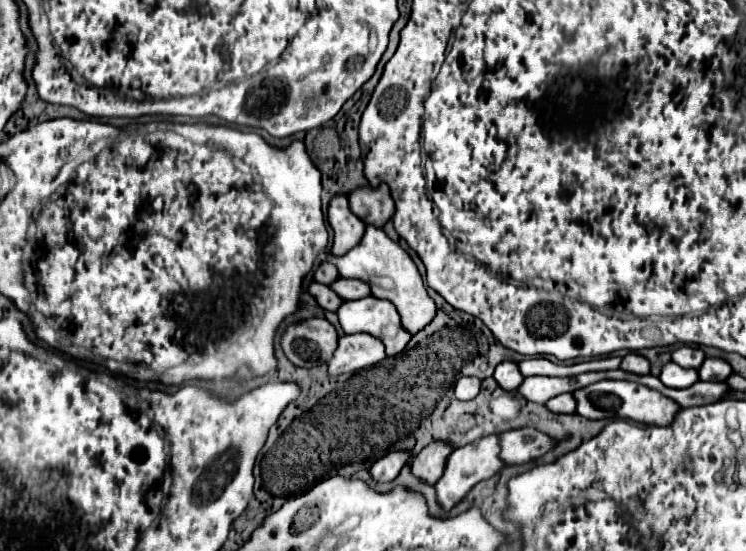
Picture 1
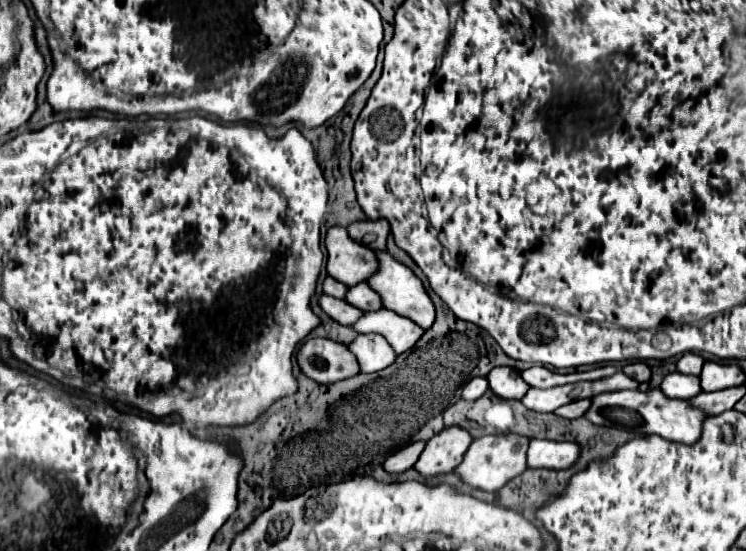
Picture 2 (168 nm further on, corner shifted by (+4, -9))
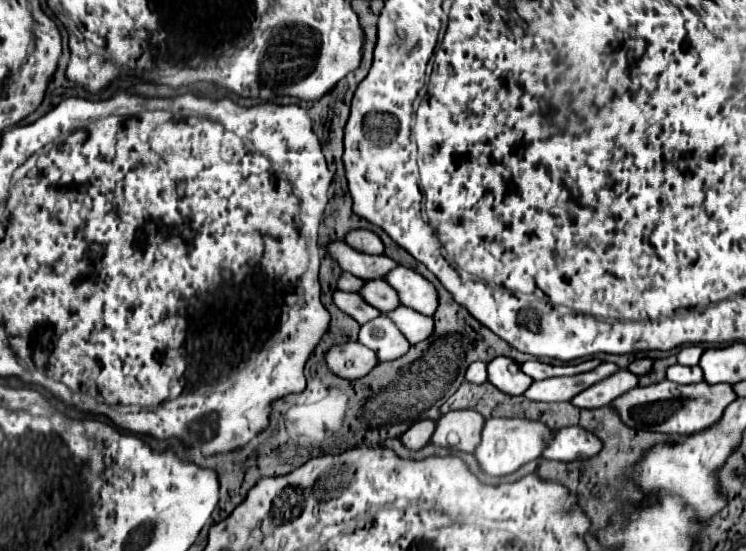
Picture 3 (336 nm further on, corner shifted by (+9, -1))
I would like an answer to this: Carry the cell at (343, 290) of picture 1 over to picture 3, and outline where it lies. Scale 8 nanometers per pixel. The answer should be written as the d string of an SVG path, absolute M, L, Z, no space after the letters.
M384 279L366 281L366 285L360 289L360 295L364 297L366 303L370 303L372 307L376 307L382 313L394 311L400 305L396 291Z

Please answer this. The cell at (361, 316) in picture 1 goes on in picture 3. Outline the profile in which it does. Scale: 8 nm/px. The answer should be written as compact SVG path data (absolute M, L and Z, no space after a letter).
M400 305L396 311L390 311L388 317L398 325L398 329L406 335L406 339L410 339L412 345L428 339L434 331L434 319L414 311L410 307Z

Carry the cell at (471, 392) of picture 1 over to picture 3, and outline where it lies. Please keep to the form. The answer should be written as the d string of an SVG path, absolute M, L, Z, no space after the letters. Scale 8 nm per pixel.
M484 361L472 363L466 371L466 381L470 381L470 383L484 383L486 377L488 375L486 375L486 363Z

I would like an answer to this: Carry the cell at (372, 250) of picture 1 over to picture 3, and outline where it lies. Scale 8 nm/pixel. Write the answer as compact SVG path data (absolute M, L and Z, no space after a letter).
M400 265L386 275L386 281L398 291L402 305L420 311L422 315L434 315L438 307L438 291L420 273Z

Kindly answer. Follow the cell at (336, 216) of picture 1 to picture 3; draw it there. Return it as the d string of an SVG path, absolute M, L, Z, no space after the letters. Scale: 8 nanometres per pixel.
M336 241L336 243L330 243L328 245L328 251L330 255L336 259L336 263L352 273L354 277L360 277L360 279L384 279L390 269L398 267L398 263L386 255L364 255L364 253L358 253L354 251L352 247L348 247L344 241Z

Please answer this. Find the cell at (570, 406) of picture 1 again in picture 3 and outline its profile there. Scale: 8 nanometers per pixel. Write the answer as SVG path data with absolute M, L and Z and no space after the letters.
M620 369L618 373L594 383L592 387L578 393L572 403L582 409L598 409L604 405L610 405L618 395L624 395L626 391L634 389L638 385L638 377L630 373L628 369Z

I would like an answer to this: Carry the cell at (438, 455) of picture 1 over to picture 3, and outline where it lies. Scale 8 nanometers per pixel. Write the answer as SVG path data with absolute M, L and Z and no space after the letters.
M474 409L450 411L438 419L432 443L472 453L480 443L482 427L484 427L484 417L478 415Z

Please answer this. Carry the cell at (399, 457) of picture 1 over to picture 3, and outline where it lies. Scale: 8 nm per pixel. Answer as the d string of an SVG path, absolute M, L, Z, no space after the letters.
M422 419L422 421L414 423L414 425L402 435L402 441L404 441L406 447L410 447L410 449L416 451L416 449L424 447L424 445L430 441L434 429L436 429L436 421L434 421L434 419Z

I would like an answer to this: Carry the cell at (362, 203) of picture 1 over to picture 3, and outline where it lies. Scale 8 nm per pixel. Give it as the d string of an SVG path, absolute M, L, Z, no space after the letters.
M368 229L350 231L344 241L360 253L368 253L368 255L382 255L384 253L384 245L382 245L380 237Z

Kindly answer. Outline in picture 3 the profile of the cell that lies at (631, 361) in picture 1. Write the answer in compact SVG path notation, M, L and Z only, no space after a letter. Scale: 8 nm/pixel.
M644 357L644 359L636 359L636 361L632 361L630 363L630 367L628 367L628 371L632 371L634 375L646 375L646 373L650 373L650 369L652 369L652 359L648 359L648 357Z

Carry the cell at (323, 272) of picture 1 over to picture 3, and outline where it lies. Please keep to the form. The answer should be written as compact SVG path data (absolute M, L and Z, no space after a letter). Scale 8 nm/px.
M342 273L340 281L338 281L338 289L340 289L340 291L352 291L352 293L358 293L360 287L364 287L364 283L366 283L364 279L358 279L358 277L350 275L350 273Z

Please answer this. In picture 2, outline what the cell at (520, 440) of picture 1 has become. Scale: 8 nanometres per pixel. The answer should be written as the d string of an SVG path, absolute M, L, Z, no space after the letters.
M529 439L527 467L567 469L579 457L577 443L559 443L547 439Z

